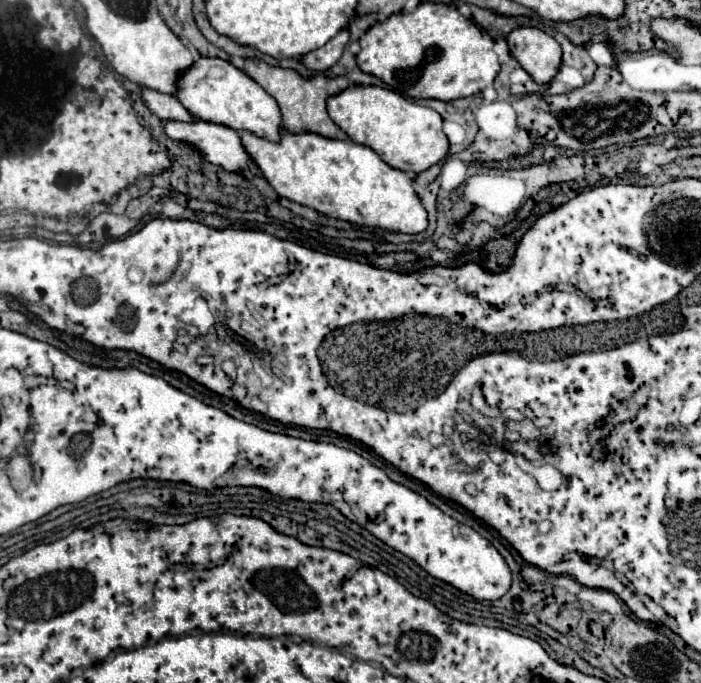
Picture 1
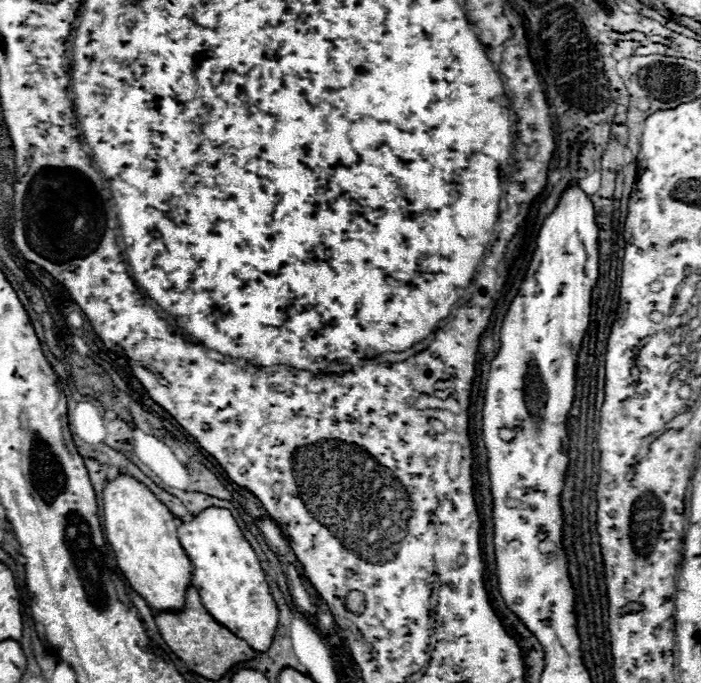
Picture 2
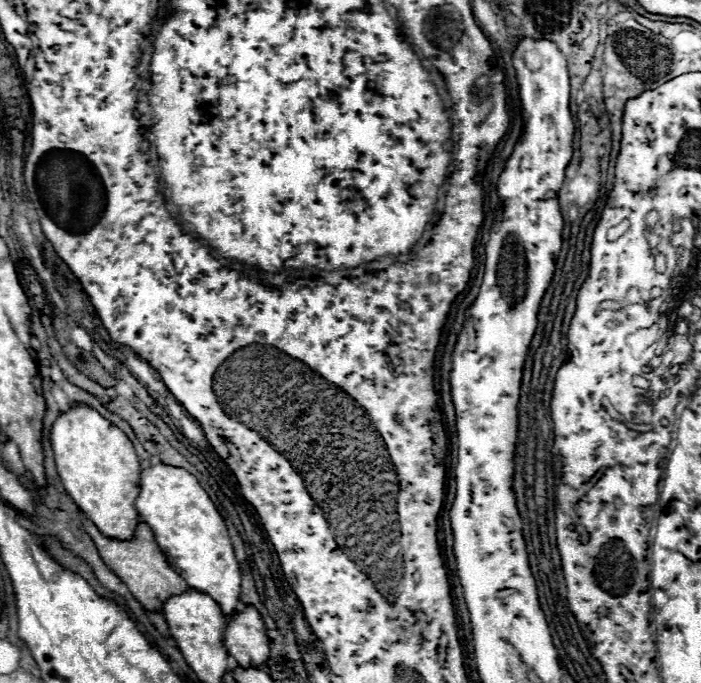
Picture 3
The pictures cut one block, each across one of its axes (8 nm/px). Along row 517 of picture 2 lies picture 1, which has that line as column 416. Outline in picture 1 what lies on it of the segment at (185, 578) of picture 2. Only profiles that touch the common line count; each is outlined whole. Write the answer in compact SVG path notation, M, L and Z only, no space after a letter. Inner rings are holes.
M352 86L326 100L330 118L350 136L350 140L370 146L392 168L418 174L448 154L448 138L442 132L442 116L420 106L402 94L382 86Z

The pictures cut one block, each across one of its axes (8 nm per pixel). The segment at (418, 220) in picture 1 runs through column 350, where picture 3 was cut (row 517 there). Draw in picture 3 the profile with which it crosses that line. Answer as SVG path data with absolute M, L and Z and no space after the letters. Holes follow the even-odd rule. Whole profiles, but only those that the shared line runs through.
M166 464L142 470L136 510L140 518L152 528L168 564L180 572L188 586L216 600L228 618L234 616L240 604L240 566L224 518L200 482L190 472Z

